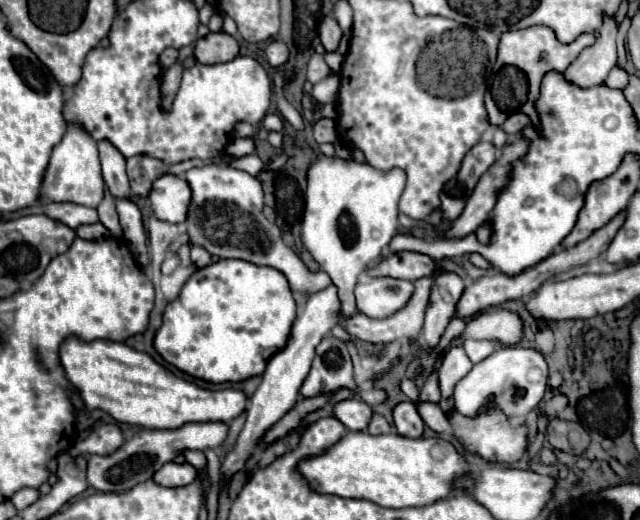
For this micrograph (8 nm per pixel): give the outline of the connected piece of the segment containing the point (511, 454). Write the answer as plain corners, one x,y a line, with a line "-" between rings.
489,405
489,407
481,409
475,419
467,419
467,417
455,413
451,417
451,421
455,423
455,435
461,439
465,449
471,451
471,453
481,455
483,459
489,459
489,461
497,459
497,461
513,463
513,461
521,459
521,455
527,447
527,427
525,425
511,427
507,417
495,405

